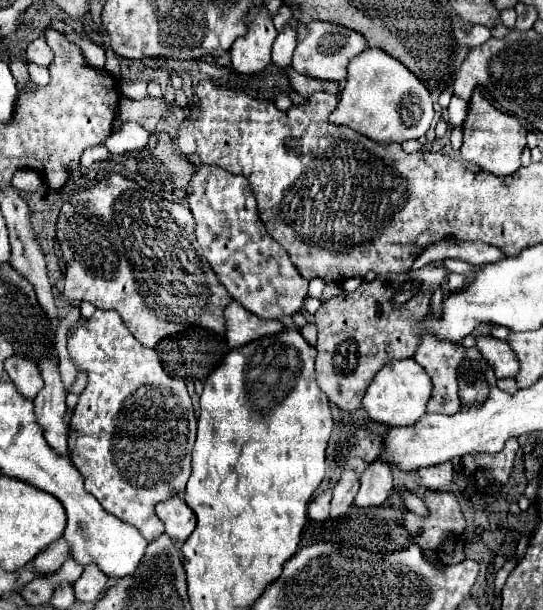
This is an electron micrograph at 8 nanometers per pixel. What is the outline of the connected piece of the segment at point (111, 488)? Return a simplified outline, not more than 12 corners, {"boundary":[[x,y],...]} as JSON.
{"boundary":[[114,310],[68,338],[88,374],[70,458],[152,542],[196,418]]}

